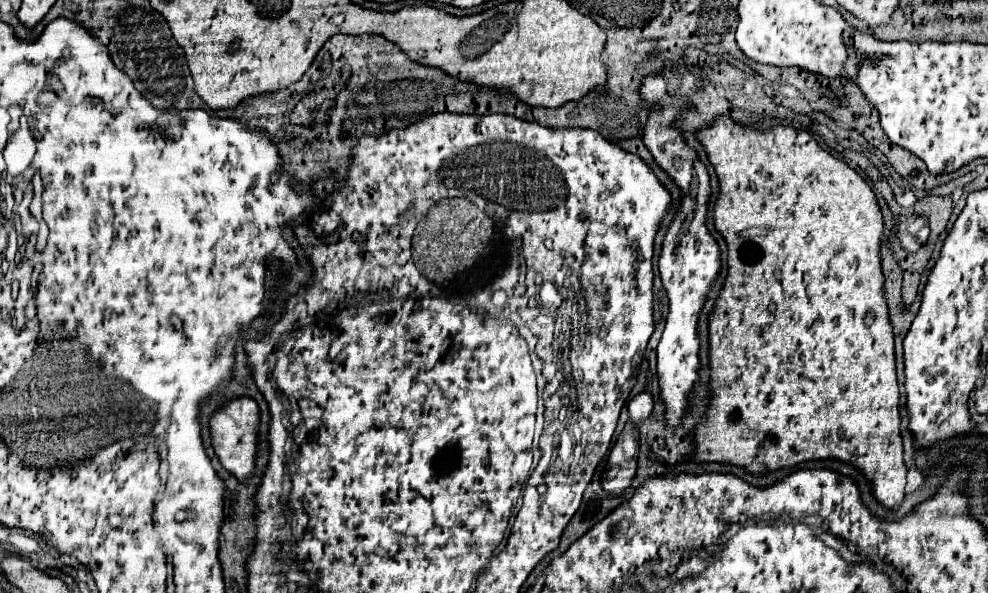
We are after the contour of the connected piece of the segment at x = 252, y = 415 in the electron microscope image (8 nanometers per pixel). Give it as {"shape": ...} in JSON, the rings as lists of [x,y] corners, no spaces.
{"shape":[[[235,397],[229,399],[223,407],[219,407],[211,421],[211,443],[215,449],[215,455],[219,457],[221,465],[231,471],[237,479],[247,479],[253,473],[253,463],[257,455],[257,425],[259,425],[259,407],[249,397]]]}

